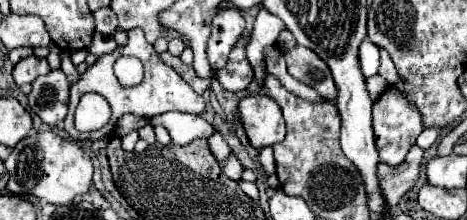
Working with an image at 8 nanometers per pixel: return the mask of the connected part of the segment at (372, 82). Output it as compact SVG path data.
M373 75L373 77L369 77L367 79L367 89L369 89L369 93L371 93L371 99L377 99L381 93L383 93L383 89L387 89L389 87L389 83L381 77L381 75Z

